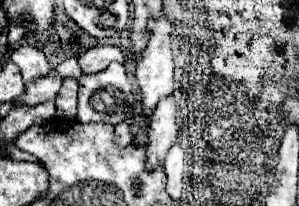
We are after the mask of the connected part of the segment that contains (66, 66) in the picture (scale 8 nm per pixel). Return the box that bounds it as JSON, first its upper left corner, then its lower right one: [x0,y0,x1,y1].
[54,58,82,78]

